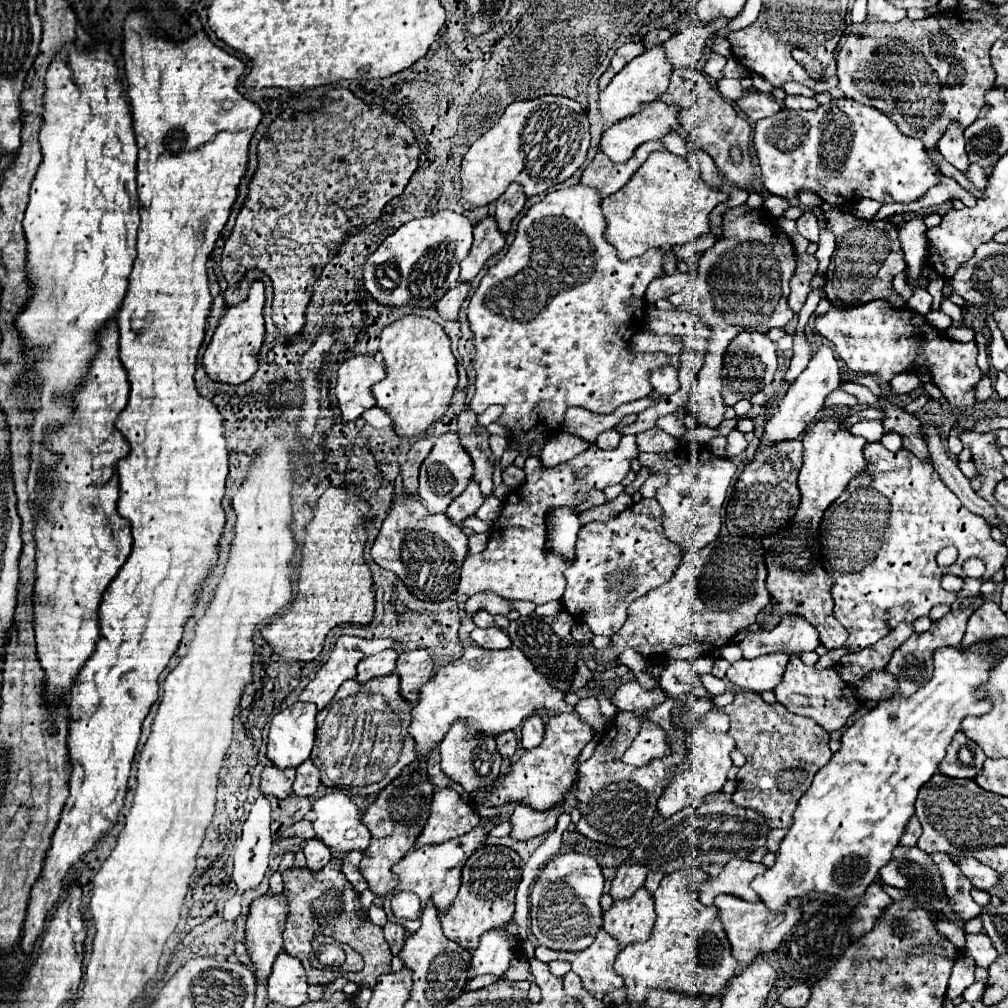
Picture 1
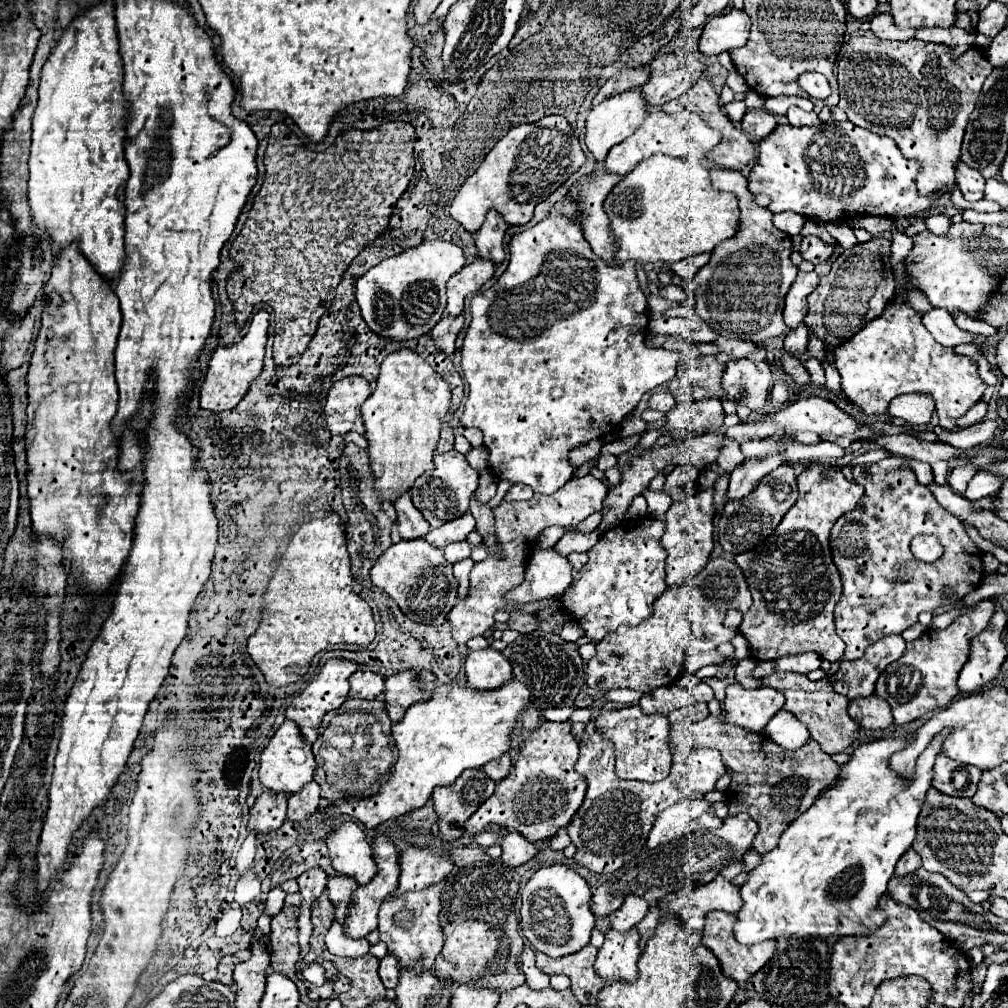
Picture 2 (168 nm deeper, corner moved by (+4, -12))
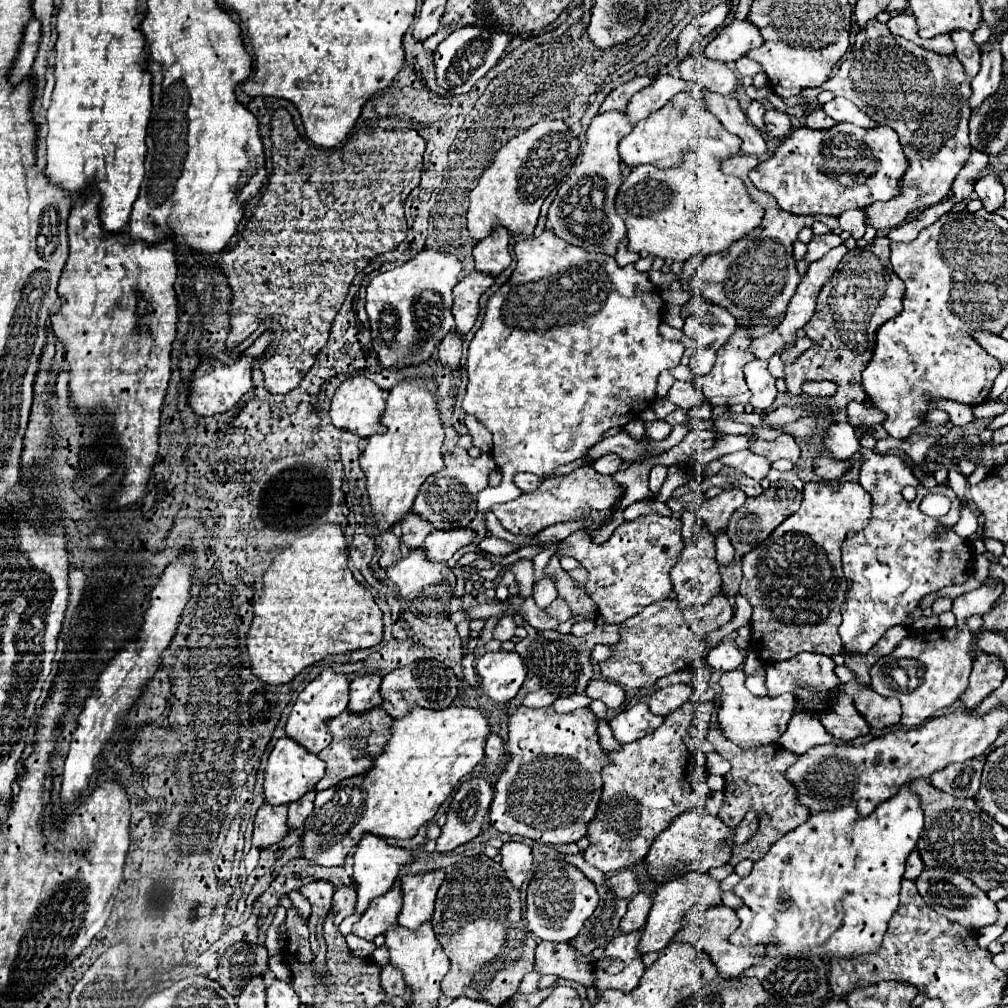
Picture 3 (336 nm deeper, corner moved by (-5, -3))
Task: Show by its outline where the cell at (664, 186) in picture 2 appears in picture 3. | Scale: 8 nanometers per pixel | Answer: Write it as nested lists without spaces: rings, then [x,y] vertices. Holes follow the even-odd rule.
[[[685,153],[681,165],[659,169],[655,165],[641,165],[631,169],[623,185],[615,195],[617,215],[627,225],[629,251],[647,251],[649,255],[661,257],[665,261],[687,261],[691,255],[711,255],[727,249],[733,241],[747,235],[751,229],[759,227],[765,211],[753,203],[745,191],[745,185],[721,171],[719,159],[697,161],[695,153]]]

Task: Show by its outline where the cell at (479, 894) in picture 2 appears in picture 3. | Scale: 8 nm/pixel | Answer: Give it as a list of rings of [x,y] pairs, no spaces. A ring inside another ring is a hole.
[[[487,855],[463,857],[447,869],[435,901],[433,927],[451,961],[451,969],[441,981],[441,991],[449,999],[467,995],[473,999],[487,999],[499,1007],[517,991],[521,979],[533,969],[533,951],[537,943],[523,923],[519,889],[503,877],[501,863]]]

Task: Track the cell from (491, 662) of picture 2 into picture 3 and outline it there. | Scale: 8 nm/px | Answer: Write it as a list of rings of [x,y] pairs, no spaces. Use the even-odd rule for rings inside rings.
[[[493,651],[477,659],[477,677],[483,693],[495,701],[511,701],[525,681],[525,667],[515,651]]]

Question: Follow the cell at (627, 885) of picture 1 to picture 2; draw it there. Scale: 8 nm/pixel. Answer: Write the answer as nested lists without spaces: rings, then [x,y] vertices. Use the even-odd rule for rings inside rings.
[[[628,896],[624,900],[624,906],[610,914],[610,926],[618,932],[626,932],[634,928],[648,912],[648,902],[640,896]]]

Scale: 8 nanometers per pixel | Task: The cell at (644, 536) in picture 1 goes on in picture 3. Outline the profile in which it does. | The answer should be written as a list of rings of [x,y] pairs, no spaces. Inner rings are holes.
[[[643,515],[635,521],[625,521],[615,529],[611,539],[603,545],[595,545],[587,531],[575,531],[561,547],[559,555],[571,555],[589,569],[587,595],[597,605],[605,623],[623,623],[629,617],[639,615],[647,605],[667,599],[673,591],[669,569],[675,565],[679,551],[683,549],[681,521],[663,515]]]

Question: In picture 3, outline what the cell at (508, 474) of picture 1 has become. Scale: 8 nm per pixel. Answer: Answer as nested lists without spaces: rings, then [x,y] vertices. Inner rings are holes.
[[[519,473],[515,479],[515,485],[521,489],[521,493],[531,493],[541,485],[541,479],[531,473]]]

